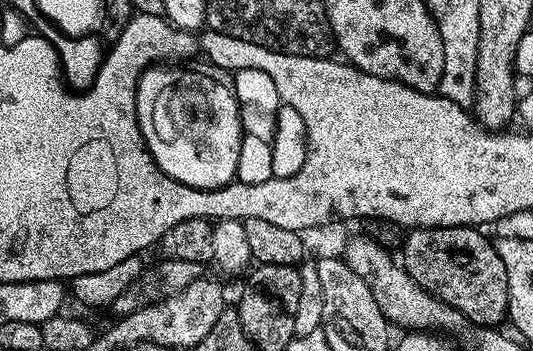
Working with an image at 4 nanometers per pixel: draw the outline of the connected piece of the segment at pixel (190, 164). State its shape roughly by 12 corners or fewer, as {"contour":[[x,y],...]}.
{"contour":[[145,69],[136,122],[168,178],[240,173],[239,98],[191,110],[179,75]]}

